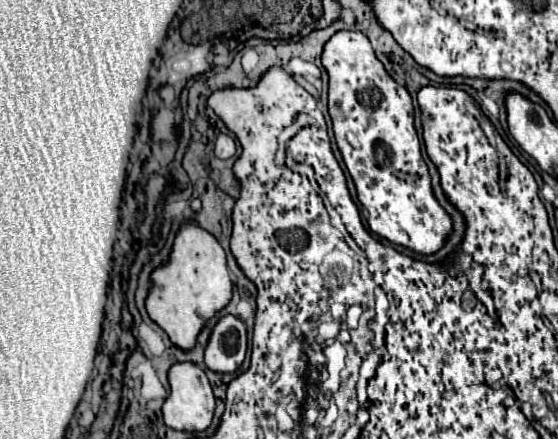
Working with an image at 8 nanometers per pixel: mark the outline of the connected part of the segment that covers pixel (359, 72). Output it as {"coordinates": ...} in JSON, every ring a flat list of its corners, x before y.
{"coordinates":[[336,32,324,46,322,66,330,76,328,110,334,126,334,136,342,152,344,164,356,184,358,200,370,214,368,224,372,232,416,254,436,254,452,234,452,218,440,206,432,192,432,176,422,156,422,144,414,126,414,104,410,92,386,72,384,64,376,58,370,40,362,32]]}

